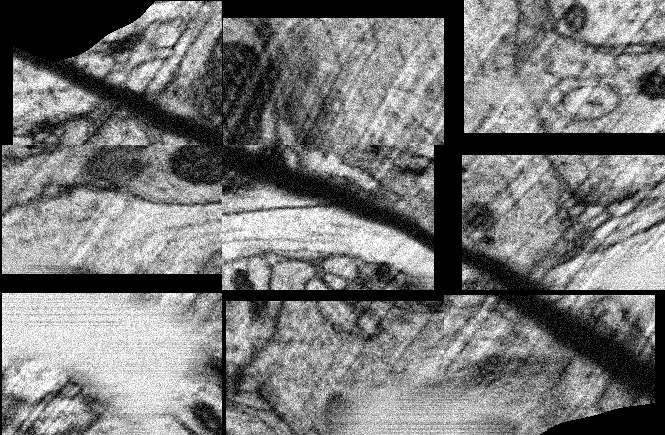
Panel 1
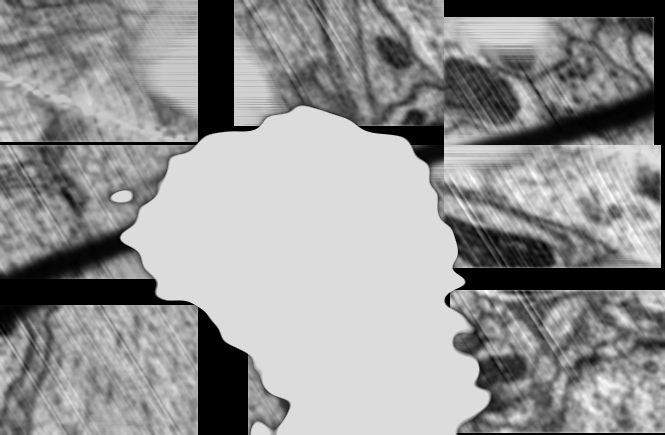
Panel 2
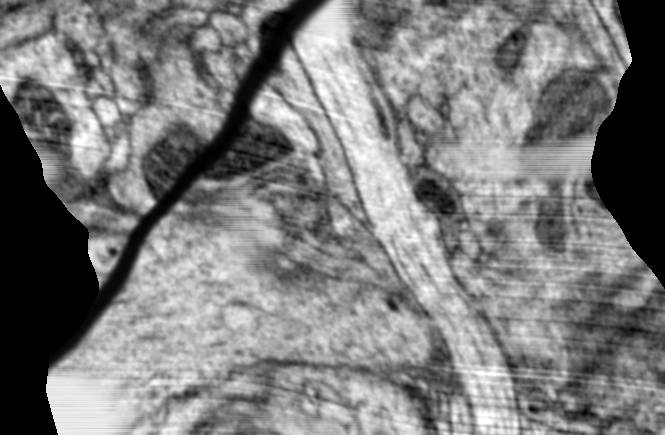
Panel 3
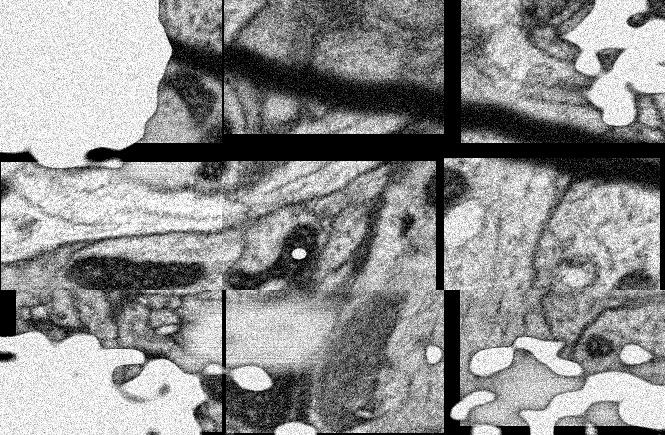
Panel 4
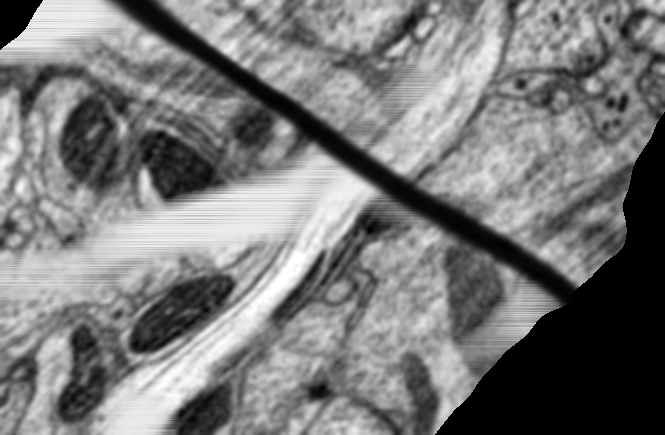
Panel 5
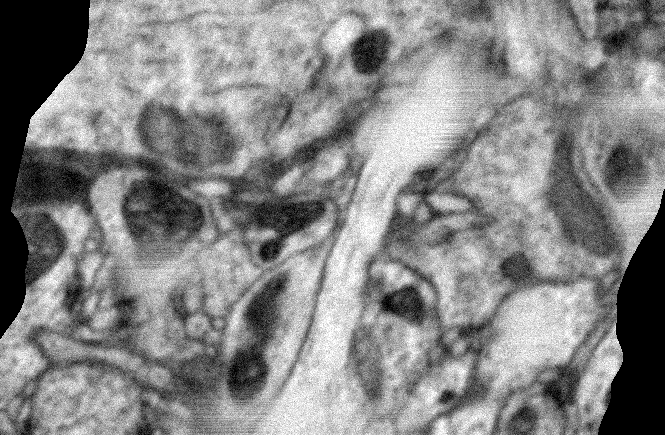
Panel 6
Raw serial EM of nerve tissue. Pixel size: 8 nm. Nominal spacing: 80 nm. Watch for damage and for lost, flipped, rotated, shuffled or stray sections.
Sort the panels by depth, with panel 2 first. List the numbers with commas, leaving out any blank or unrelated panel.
2, 4, 6, 1, 3, 5

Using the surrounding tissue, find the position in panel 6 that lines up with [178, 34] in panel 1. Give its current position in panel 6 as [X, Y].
[103, 242]

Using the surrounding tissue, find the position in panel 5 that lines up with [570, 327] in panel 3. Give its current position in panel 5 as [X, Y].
[543, 178]

